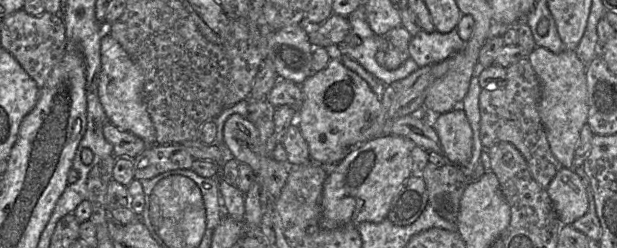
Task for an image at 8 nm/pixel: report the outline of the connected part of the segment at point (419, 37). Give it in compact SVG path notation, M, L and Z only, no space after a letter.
M457 28L449 33L426 32L423 29L412 36L407 56L419 67L440 63L462 51L466 42L458 34Z

